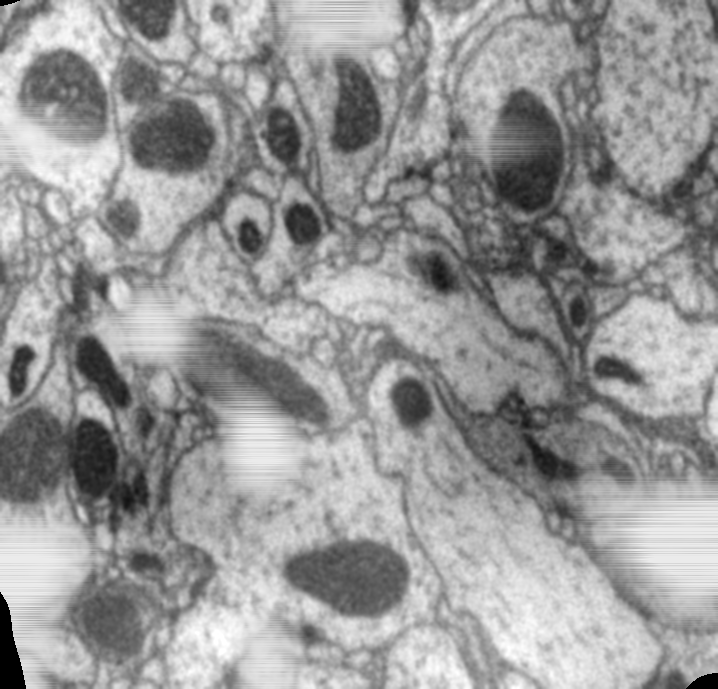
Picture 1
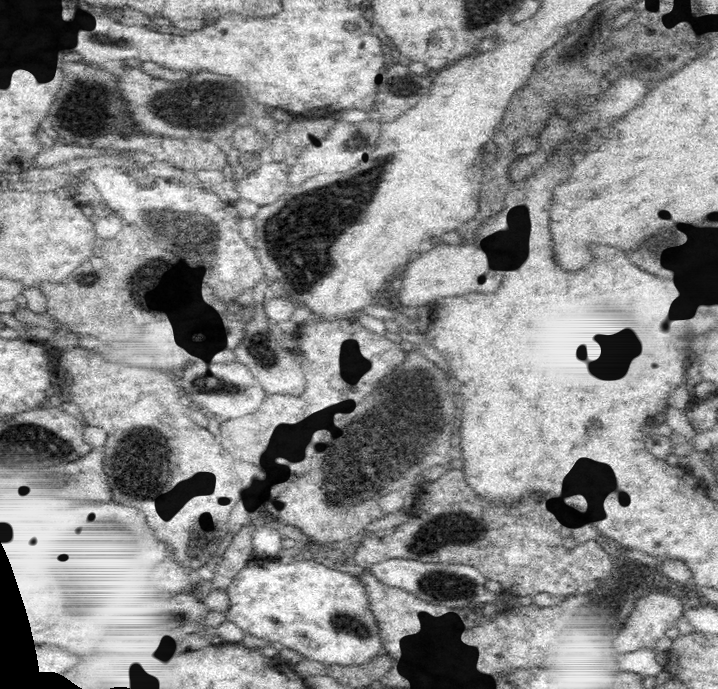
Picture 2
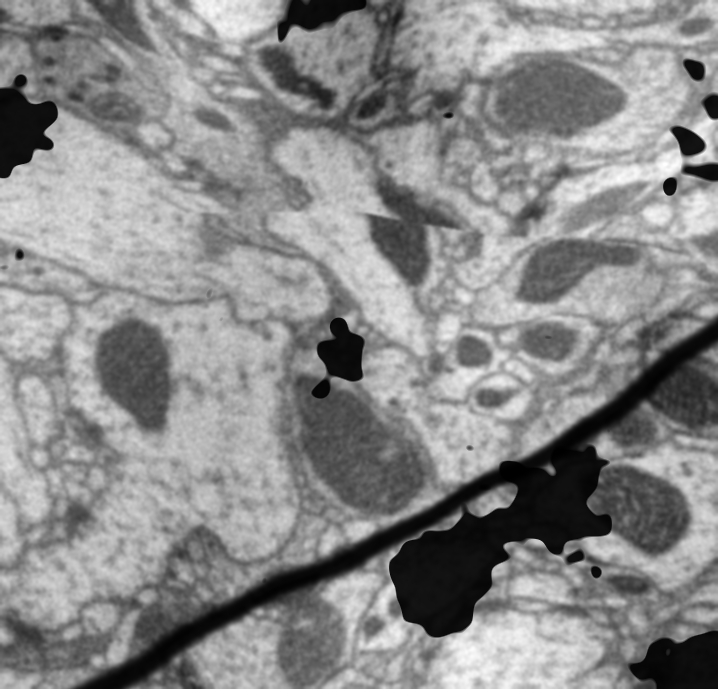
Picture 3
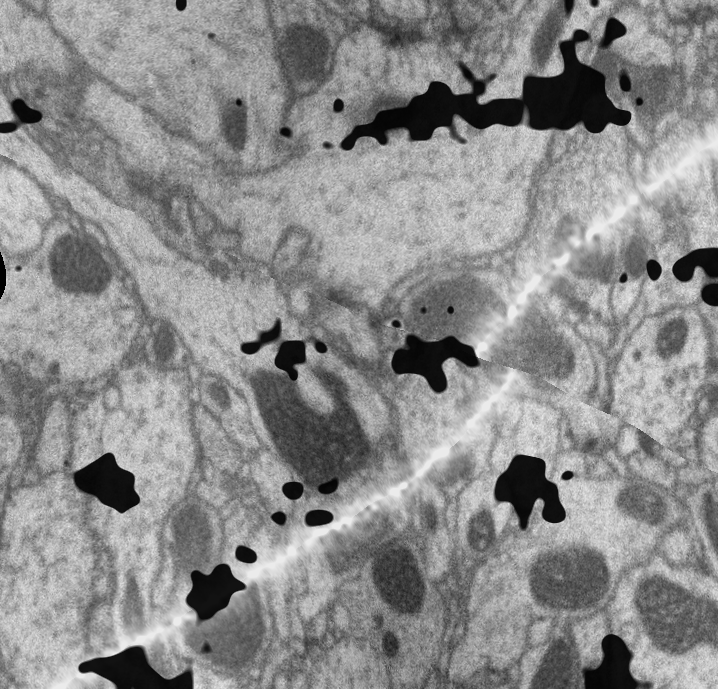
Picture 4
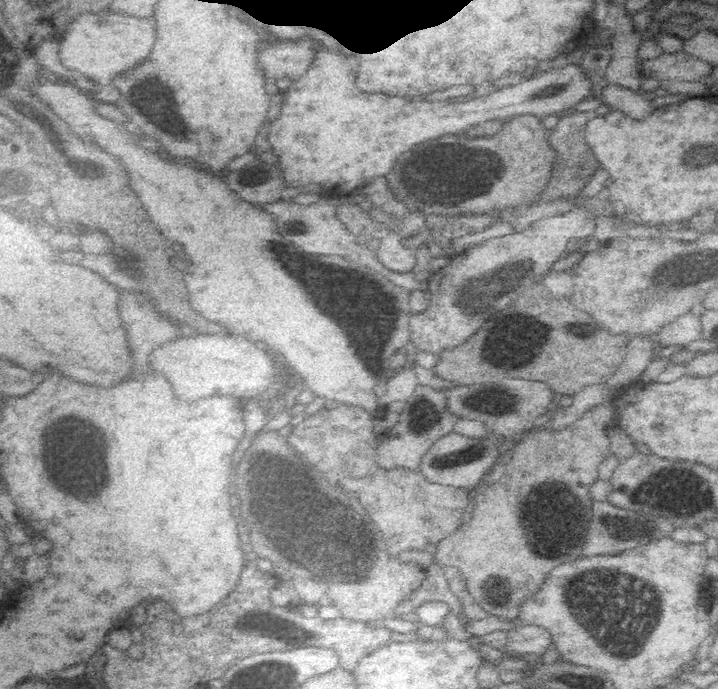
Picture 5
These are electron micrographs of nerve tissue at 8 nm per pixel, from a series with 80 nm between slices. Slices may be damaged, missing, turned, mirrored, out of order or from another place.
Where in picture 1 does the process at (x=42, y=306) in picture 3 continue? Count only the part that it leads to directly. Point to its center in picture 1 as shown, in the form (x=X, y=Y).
(x=424, y=669)

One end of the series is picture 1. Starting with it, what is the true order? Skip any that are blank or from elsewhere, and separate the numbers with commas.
1, 3, 5, 2, 4

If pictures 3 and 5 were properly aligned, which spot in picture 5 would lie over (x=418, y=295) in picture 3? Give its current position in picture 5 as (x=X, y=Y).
(x=374, y=357)

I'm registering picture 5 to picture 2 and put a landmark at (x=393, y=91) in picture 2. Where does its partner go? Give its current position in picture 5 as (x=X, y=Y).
(x=259, y=177)

